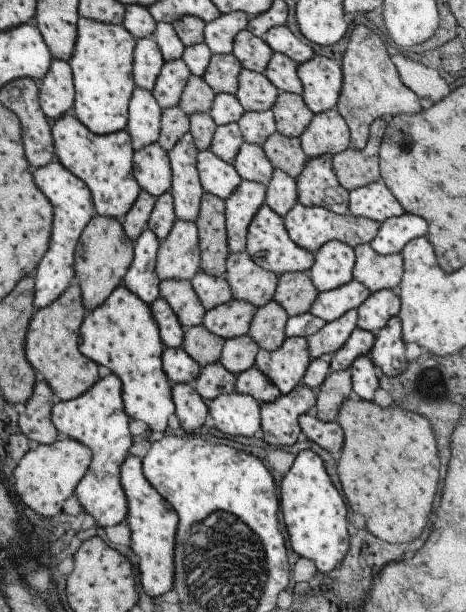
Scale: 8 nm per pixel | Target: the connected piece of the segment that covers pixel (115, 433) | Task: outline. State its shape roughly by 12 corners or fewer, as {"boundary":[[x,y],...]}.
{"boundary":[[119,376],[51,410],[93,454],[74,496],[102,528],[126,521],[133,445]]}

